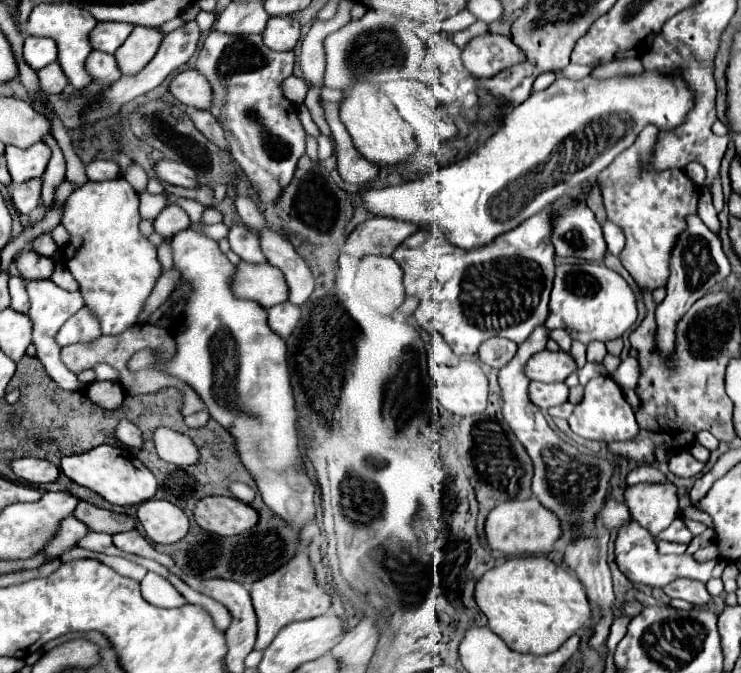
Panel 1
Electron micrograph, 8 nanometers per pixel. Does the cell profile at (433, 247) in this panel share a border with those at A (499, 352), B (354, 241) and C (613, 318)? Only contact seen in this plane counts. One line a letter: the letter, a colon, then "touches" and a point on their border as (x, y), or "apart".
A: touches (497, 336)
B: touches (404, 240)
C: touches (550, 292)

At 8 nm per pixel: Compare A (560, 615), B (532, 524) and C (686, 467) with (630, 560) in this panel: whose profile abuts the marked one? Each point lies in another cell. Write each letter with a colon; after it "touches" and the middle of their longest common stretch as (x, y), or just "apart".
A: apart
B: apart
C: apart

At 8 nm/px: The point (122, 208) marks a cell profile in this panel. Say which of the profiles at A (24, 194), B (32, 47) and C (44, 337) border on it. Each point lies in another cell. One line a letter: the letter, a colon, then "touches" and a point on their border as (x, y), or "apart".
A: apart
B: apart
C: touches (82, 297)

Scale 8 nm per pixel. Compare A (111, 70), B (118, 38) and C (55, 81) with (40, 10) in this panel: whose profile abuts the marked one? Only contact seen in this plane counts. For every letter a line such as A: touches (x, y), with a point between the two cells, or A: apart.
A: touches (85, 67)
B: touches (90, 36)
C: touches (63, 71)

